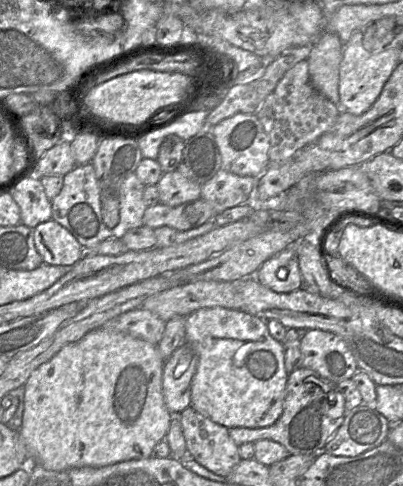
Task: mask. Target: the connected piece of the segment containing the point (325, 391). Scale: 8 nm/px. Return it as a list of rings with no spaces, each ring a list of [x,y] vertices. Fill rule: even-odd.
[[[300,367],[288,375],[283,412],[273,425],[258,429],[231,428],[229,436],[238,447],[272,440],[284,446],[290,455],[318,455],[342,425],[346,413],[344,396],[337,385],[311,369]]]

